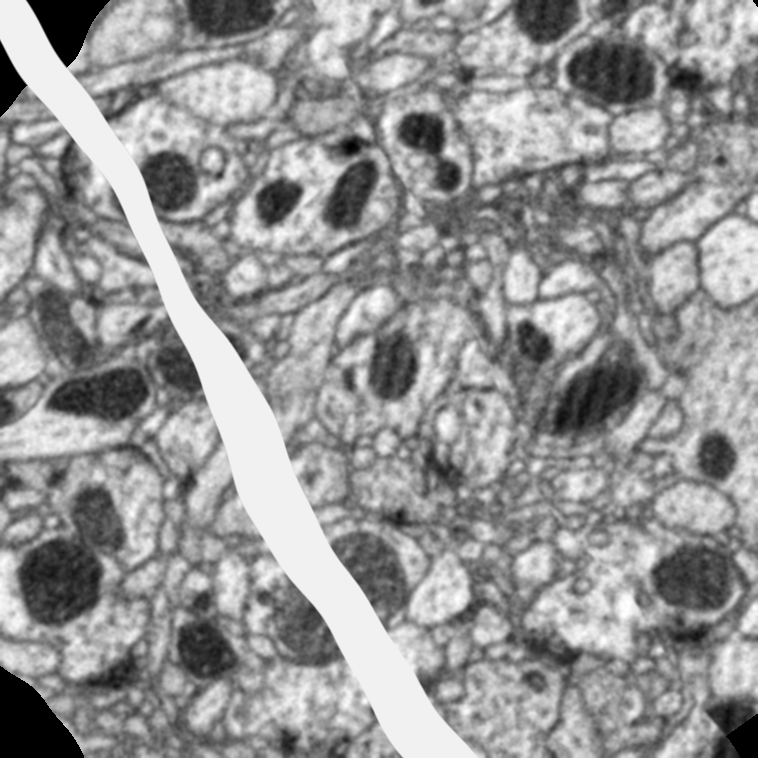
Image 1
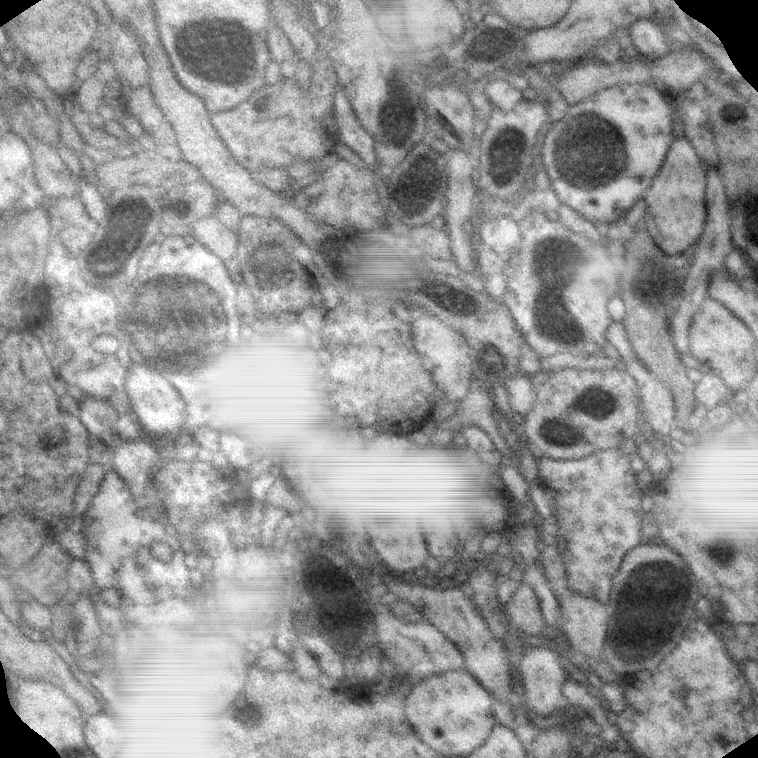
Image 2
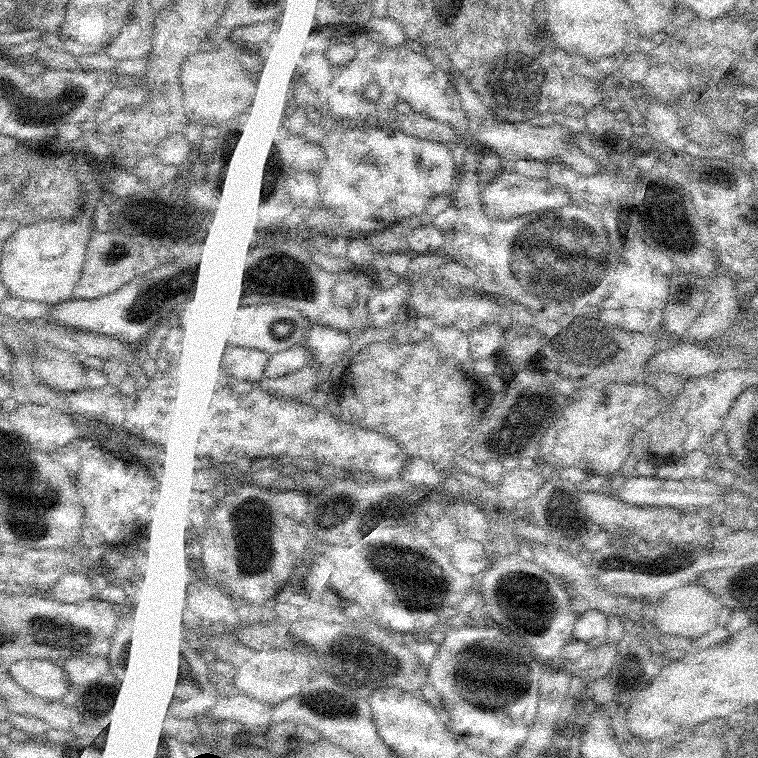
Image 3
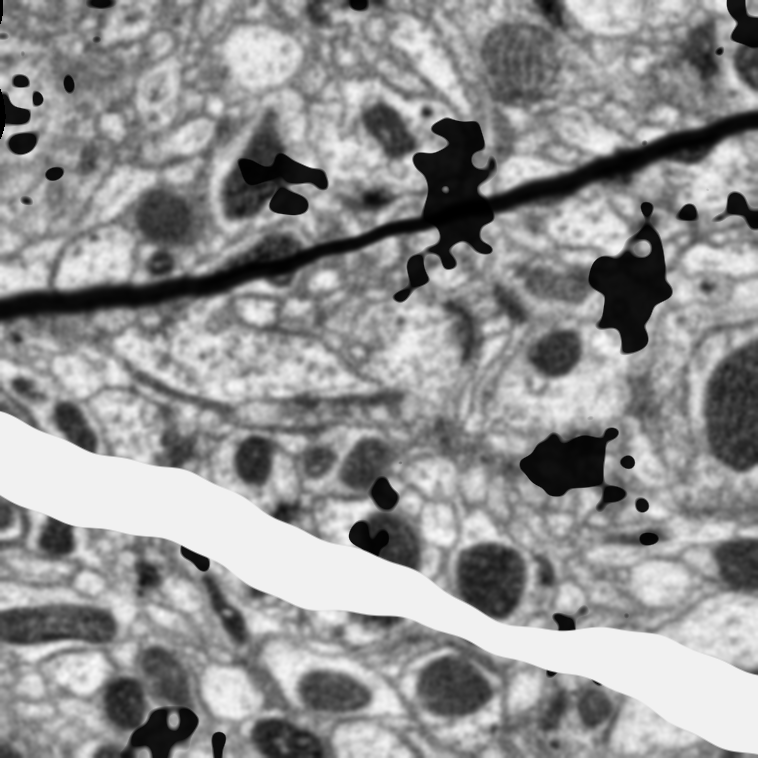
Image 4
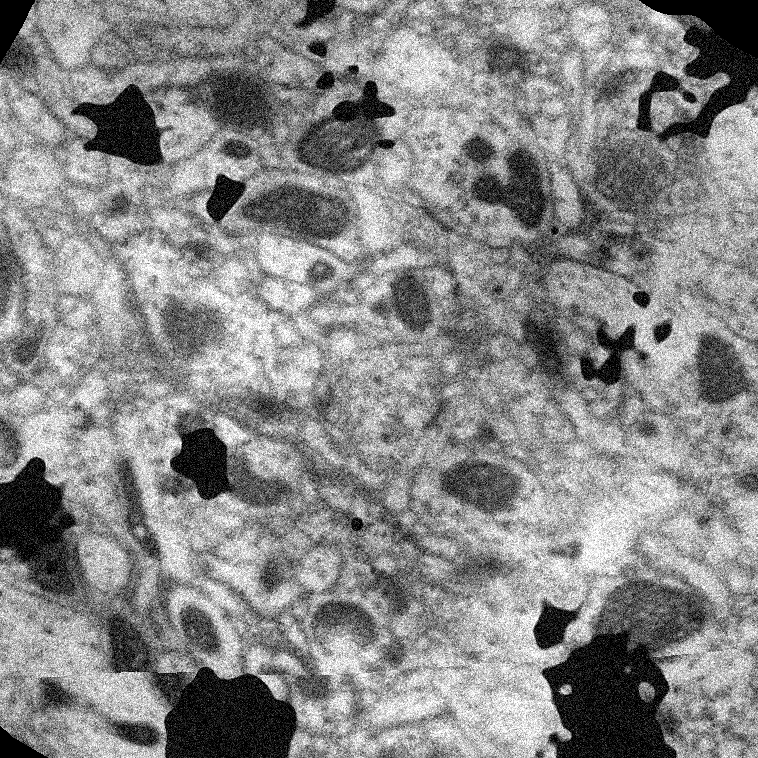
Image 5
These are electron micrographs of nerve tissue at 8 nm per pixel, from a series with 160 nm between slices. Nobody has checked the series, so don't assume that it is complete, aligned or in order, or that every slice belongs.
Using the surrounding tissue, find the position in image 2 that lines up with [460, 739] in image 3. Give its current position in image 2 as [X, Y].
[660, 140]

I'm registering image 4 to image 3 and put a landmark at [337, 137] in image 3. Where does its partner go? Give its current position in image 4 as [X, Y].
[341, 106]

